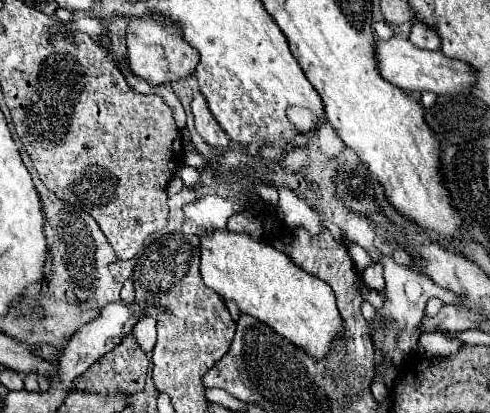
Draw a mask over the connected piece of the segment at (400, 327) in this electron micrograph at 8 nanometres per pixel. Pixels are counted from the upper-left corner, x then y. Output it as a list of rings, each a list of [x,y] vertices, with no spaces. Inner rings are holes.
[[[379,255],[379,261],[385,265],[385,293],[383,293],[383,305],[381,311],[375,311],[373,321],[369,323],[369,335],[373,339],[373,345],[377,349],[385,351],[385,357],[389,357],[395,365],[401,365],[409,357],[417,353],[417,339],[419,339],[419,323],[423,317],[423,309],[429,297],[439,297],[447,305],[455,305],[455,297],[447,293],[445,289],[439,289],[433,281],[427,277],[411,271],[405,265],[399,265],[393,257]]]

